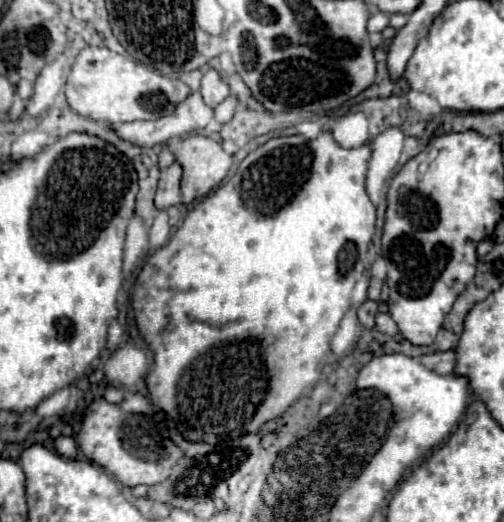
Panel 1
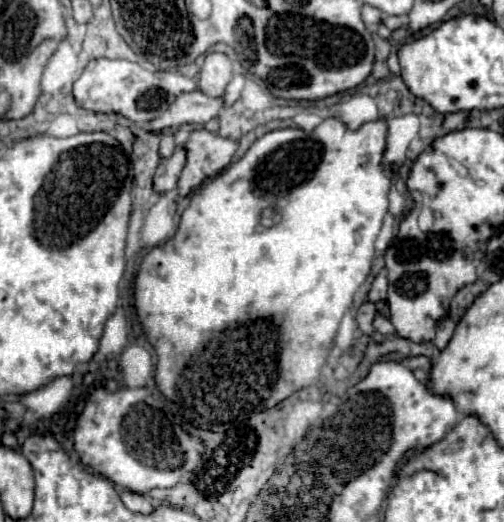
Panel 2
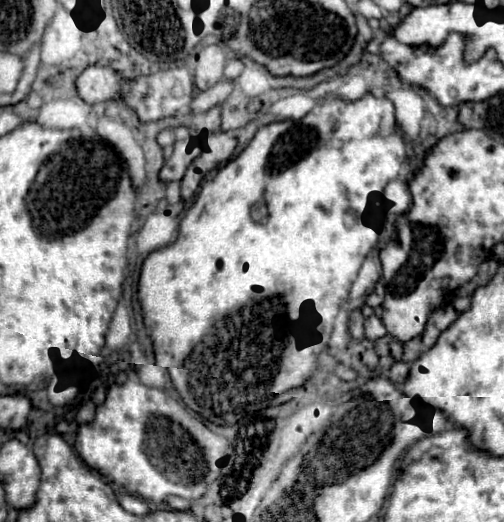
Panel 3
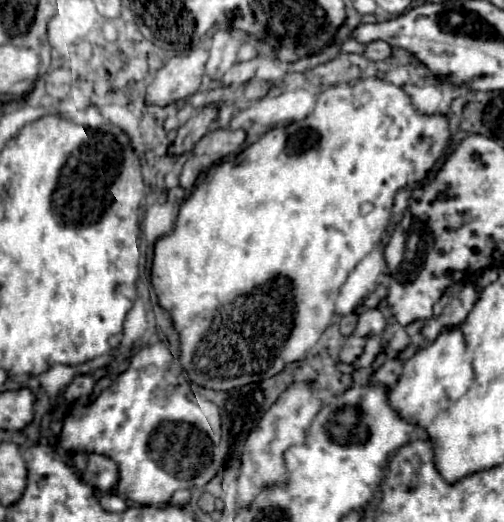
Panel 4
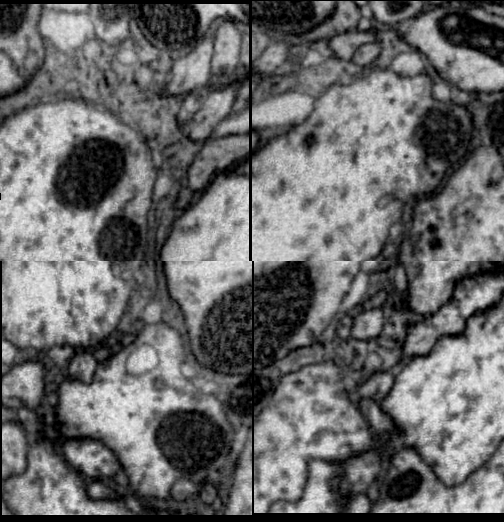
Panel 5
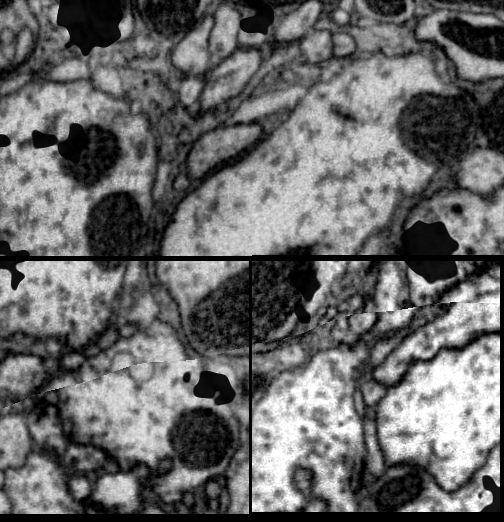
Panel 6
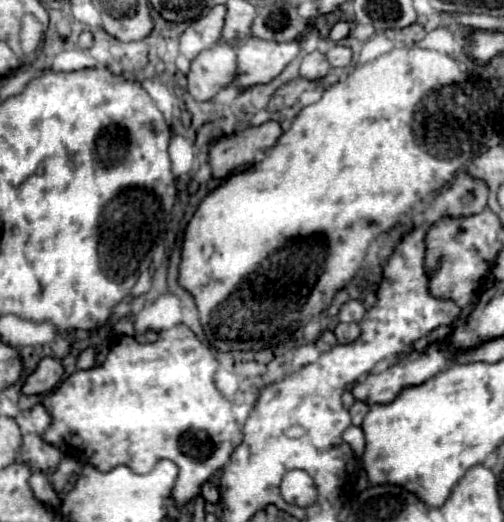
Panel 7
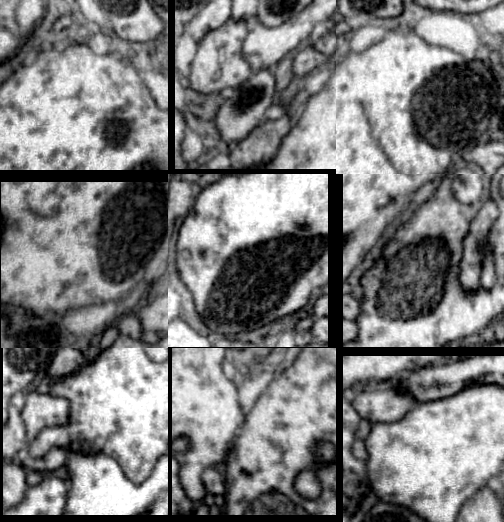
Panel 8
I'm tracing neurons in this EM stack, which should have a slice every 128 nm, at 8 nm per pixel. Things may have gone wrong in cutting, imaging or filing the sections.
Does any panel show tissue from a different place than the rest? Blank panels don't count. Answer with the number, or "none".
none

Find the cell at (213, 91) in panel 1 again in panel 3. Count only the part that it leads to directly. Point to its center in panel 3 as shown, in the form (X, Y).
(212, 60)

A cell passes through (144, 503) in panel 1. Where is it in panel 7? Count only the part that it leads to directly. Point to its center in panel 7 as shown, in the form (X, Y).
(45, 493)

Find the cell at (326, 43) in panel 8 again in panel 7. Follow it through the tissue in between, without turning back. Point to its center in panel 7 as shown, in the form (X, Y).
(338, 56)

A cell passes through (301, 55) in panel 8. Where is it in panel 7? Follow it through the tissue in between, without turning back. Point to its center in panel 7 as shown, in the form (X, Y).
(315, 67)

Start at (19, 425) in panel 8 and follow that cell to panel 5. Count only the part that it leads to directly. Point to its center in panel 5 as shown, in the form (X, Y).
(6, 444)

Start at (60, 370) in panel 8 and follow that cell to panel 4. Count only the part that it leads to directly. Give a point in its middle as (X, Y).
(13, 410)

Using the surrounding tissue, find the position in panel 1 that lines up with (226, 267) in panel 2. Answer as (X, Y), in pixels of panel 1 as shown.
(229, 268)

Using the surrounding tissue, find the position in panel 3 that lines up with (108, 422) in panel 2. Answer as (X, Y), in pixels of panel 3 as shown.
(117, 426)

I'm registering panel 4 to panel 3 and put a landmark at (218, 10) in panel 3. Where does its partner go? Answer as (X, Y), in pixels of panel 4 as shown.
(225, 7)

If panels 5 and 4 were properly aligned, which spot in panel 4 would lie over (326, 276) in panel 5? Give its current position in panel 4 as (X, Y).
(320, 281)

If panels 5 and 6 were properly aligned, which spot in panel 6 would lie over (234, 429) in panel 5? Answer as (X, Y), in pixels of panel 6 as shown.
(239, 427)

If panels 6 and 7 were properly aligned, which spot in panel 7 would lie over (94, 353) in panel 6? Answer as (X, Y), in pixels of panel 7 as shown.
(102, 360)

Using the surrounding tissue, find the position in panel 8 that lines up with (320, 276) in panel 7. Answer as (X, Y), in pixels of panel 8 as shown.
(310, 278)

